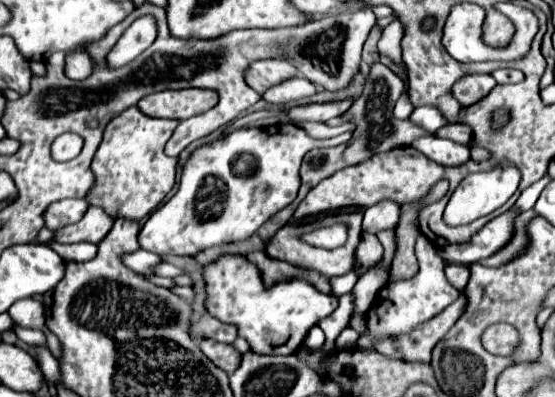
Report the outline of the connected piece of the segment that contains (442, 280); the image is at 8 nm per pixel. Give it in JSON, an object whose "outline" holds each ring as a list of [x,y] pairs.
{"outline":[[[423,234],[417,238],[415,254],[419,263],[419,273],[415,275],[415,279],[399,281],[399,283],[387,283],[379,291],[375,305],[367,313],[367,333],[361,335],[357,341],[357,345],[361,349],[375,349],[373,343],[381,337],[393,337],[393,335],[409,333],[415,325],[435,317],[447,305],[451,305],[451,301],[457,299],[459,291],[445,277],[445,261],[435,253],[432,242],[424,239]]]}

